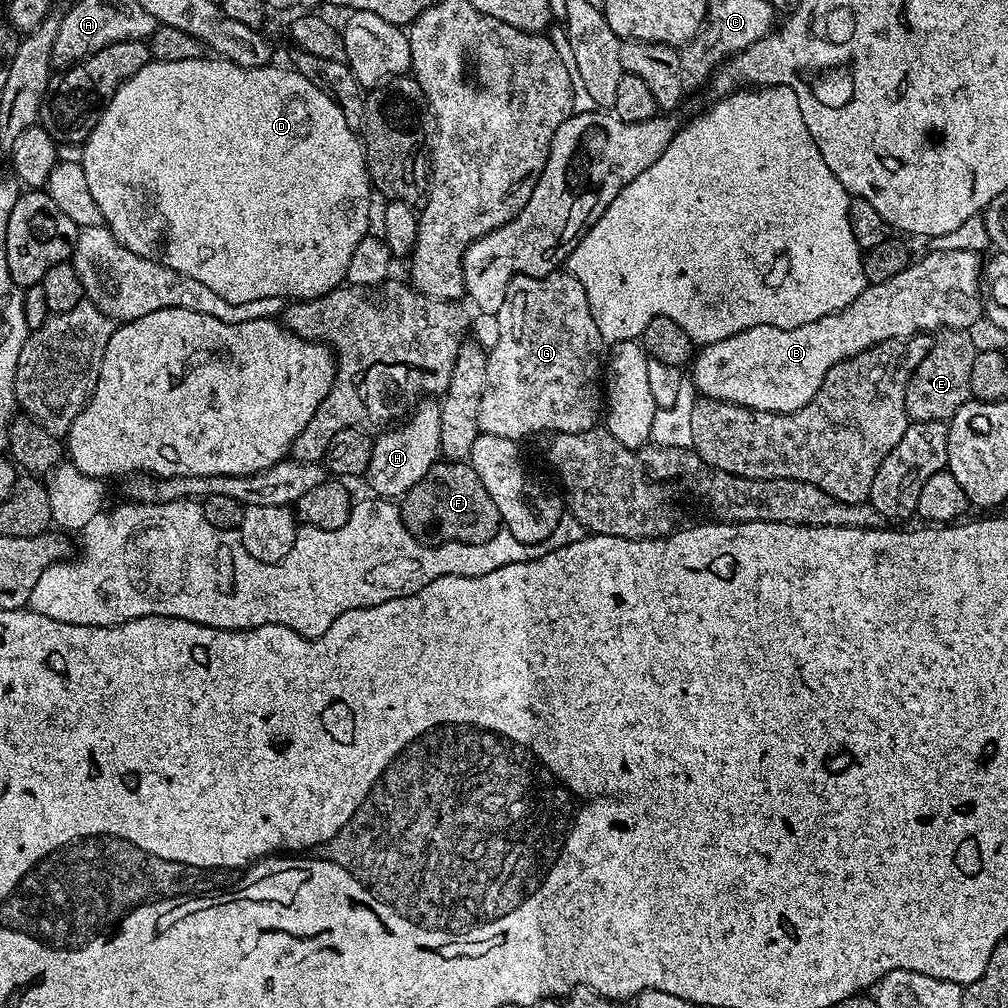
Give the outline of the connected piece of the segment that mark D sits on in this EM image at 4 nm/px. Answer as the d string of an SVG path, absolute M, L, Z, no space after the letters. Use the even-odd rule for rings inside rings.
M199 58L164 62L153 59L134 74L110 98L98 126L83 143L85 182L98 204L104 223L126 246L147 260L158 262L183 276L203 282L226 302L251 302L254 298L283 296L289 301L316 300L341 287L347 281L350 258L358 242L369 235L368 219L372 216L374 189L364 161L364 146L357 129L351 128L342 110L310 78L302 78L291 67L240 68L229 60Z

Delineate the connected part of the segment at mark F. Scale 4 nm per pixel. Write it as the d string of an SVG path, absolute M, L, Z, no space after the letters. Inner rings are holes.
M437 462L410 490L399 497L400 517L421 542L486 542L502 531L498 506L490 499L482 478L468 462Z

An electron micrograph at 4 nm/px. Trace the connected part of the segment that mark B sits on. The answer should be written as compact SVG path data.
M948 249L942 251L926 251L924 257L917 264L901 267L898 274L894 274L894 278L886 278L886 282L878 282L877 284L869 284L862 290L862 294L858 294L858 298L854 298L854 302L850 302L850 306L846 306L840 312L830 314L826 318L818 318L818 322L806 322L806 326L794 326L793 328L779 328L778 326L750 326L750 330L742 330L738 334L734 334L725 340L719 340L713 344L705 344L695 353L694 359L691 361L692 380L696 383L695 391L701 397L710 400L722 400L726 404L737 404L743 408L753 408L759 412L793 412L802 406L806 406L810 402L810 398L814 398L814 394L818 394L820 383L824 380L825 374L835 366L838 362L849 360L852 356L857 356L859 352L865 352L868 348L873 348L875 344L881 344L887 340L907 340L908 337L917 334L935 334L945 328L963 328L971 329L972 323L976 319L981 319L982 313L985 311L986 304L982 299L982 260L981 257L969 249Z

